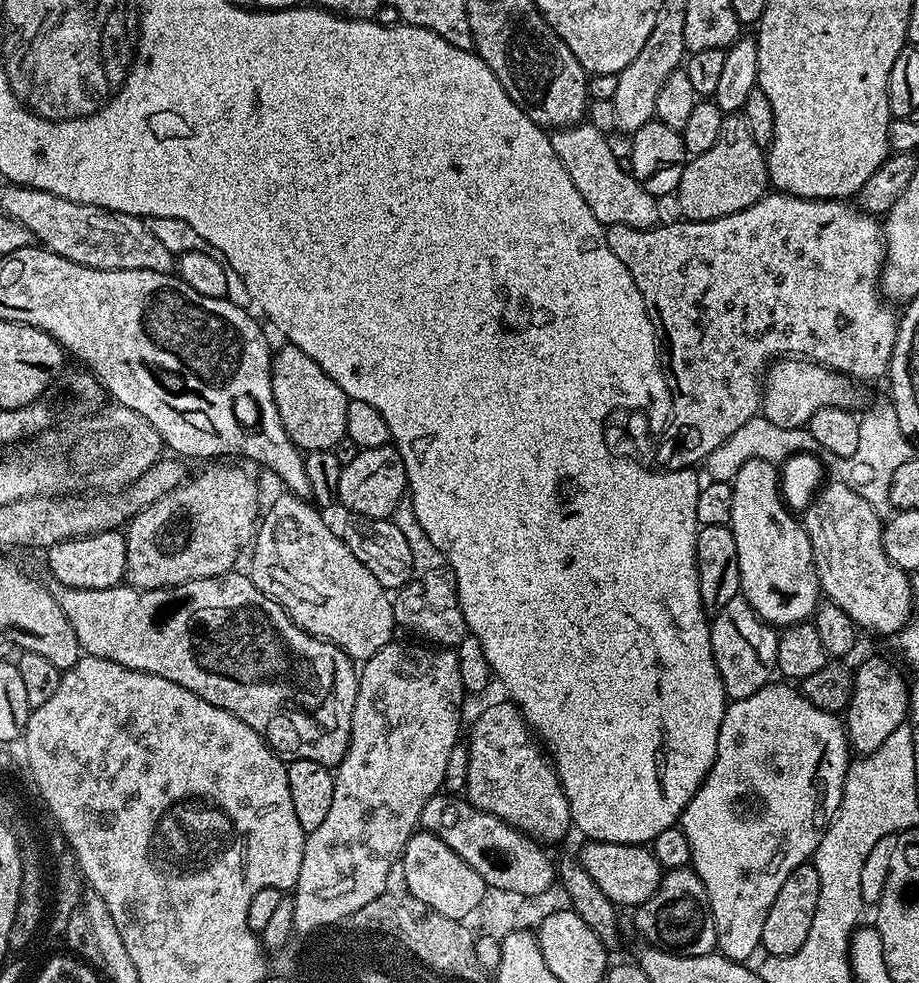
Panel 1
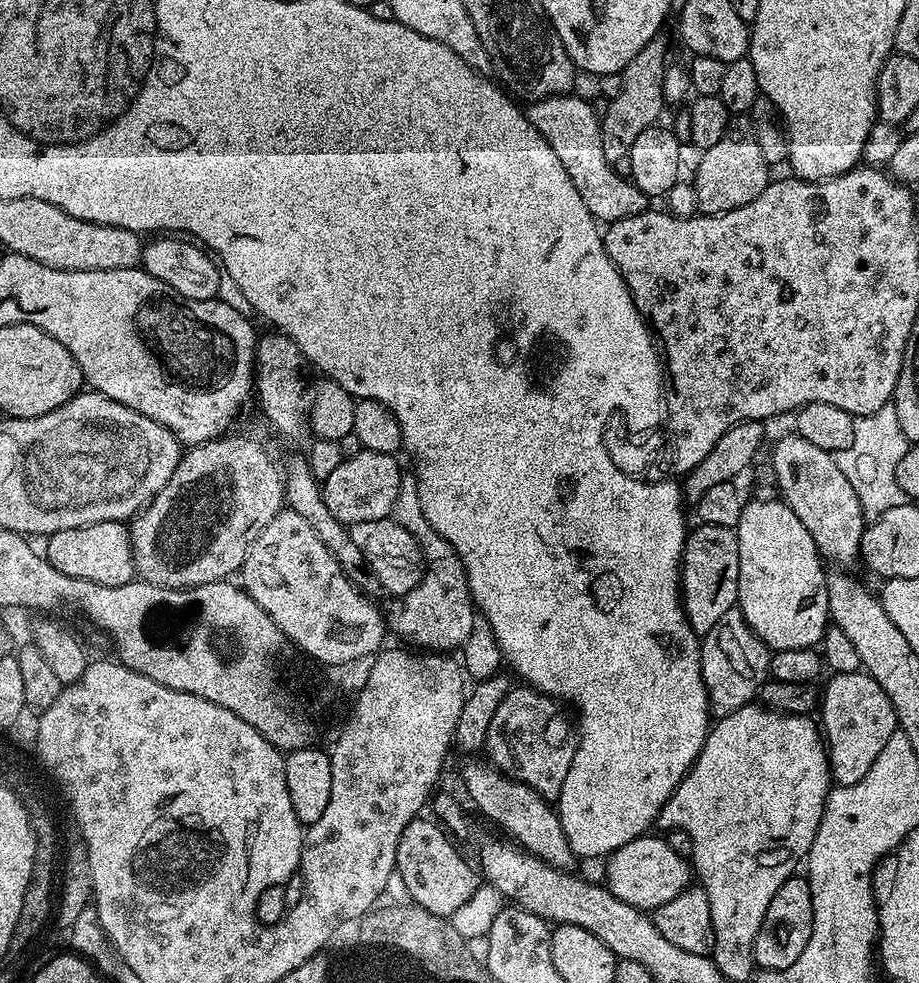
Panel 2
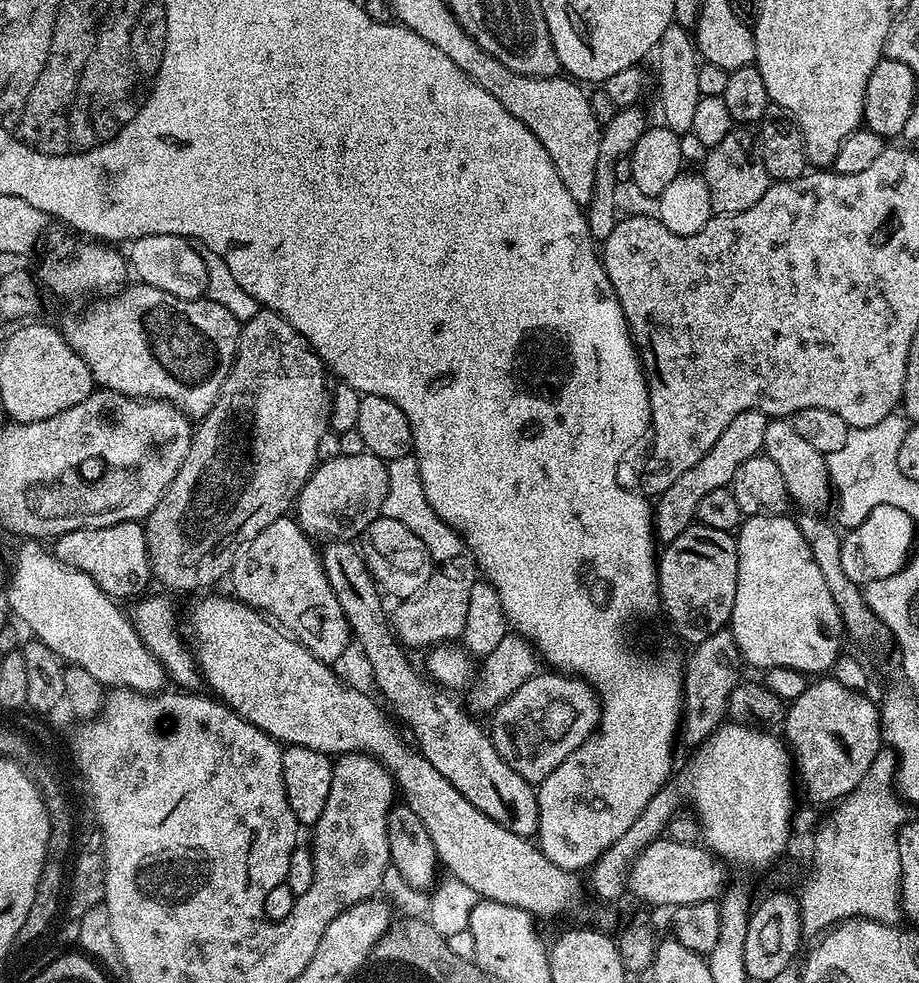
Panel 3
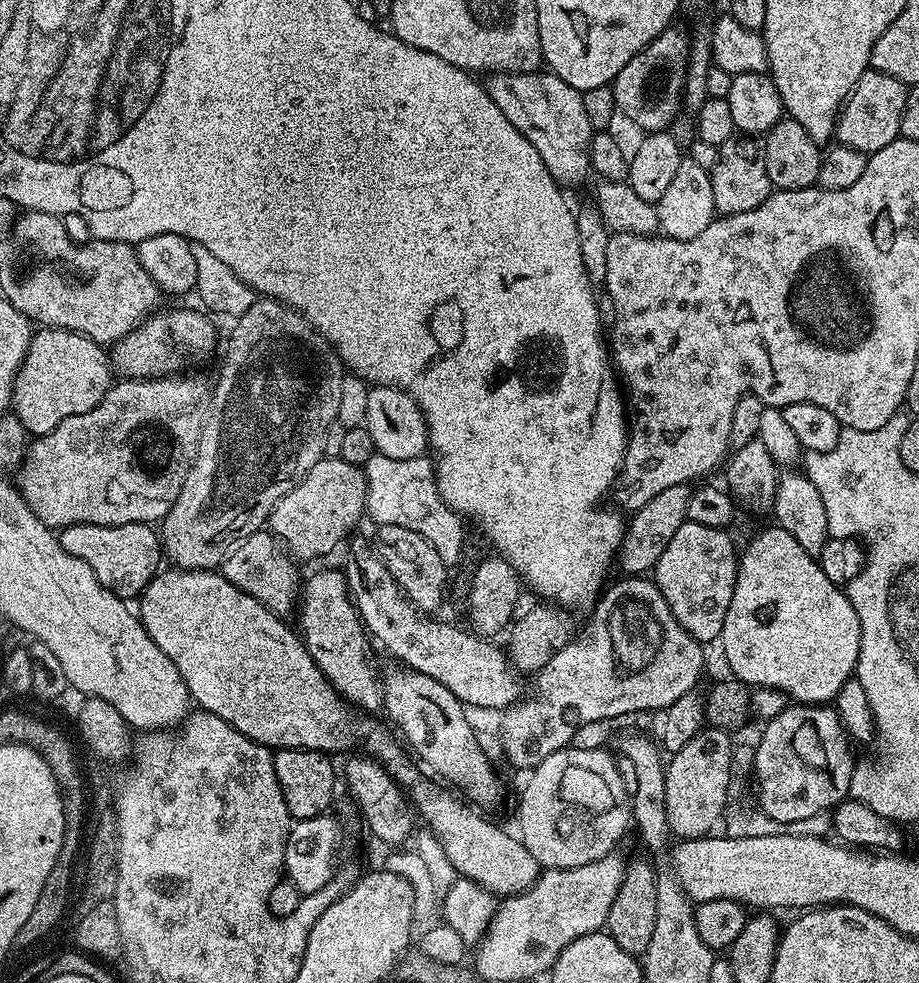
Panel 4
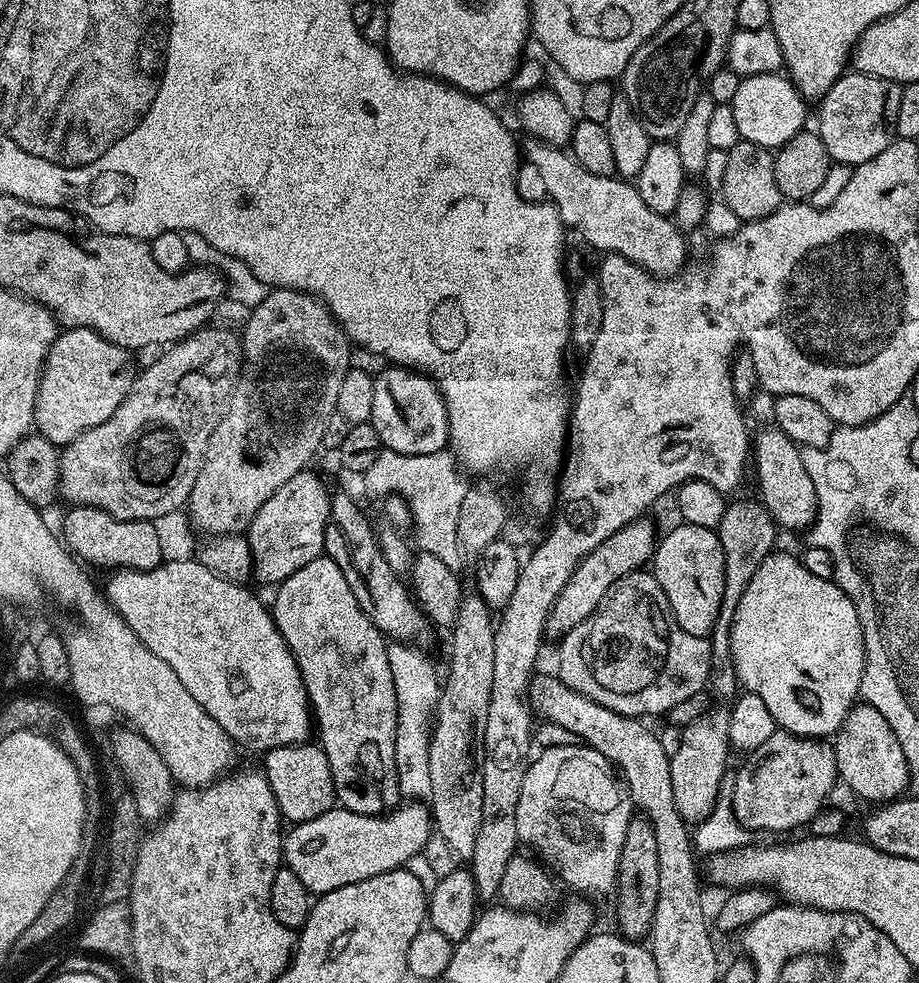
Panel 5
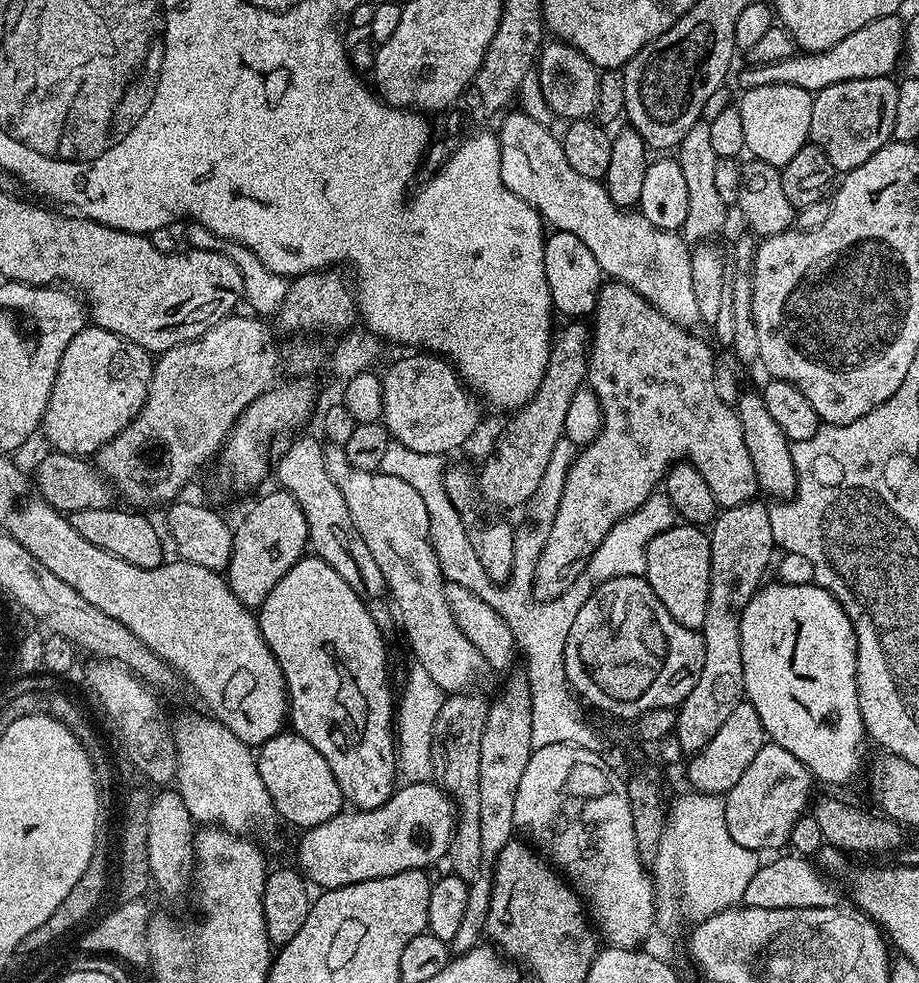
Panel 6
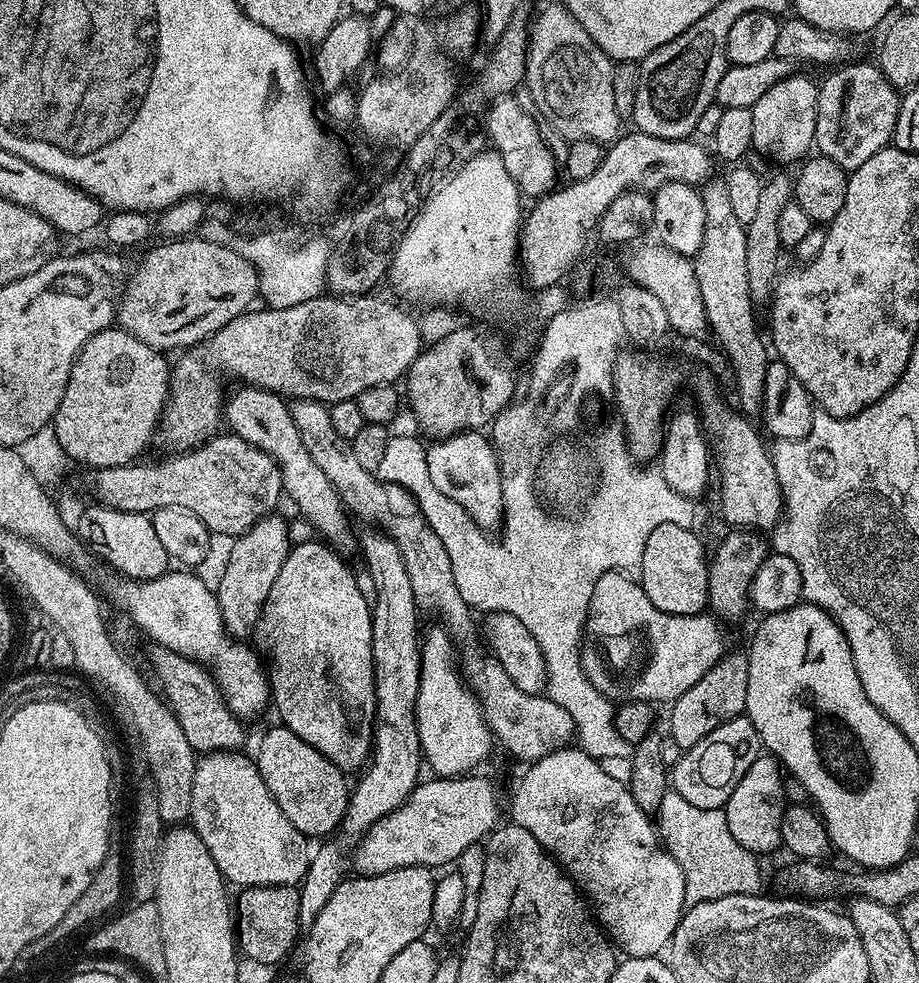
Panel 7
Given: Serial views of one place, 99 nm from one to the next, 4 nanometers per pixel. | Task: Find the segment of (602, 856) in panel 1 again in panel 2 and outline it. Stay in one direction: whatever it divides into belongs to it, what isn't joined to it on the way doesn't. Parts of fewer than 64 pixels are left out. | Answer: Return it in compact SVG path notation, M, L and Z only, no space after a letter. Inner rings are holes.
M652 835L639 836L630 842L626 842L626 846L615 848L612 855L607 857L605 864L608 865L604 868L604 876L608 879L606 887L608 891L614 894L614 898L622 898L622 902L641 910L654 910L658 906L670 902L670 898L678 898L678 894L682 894L690 886L690 881L694 876L689 861L683 856L674 854L674 850L670 850L668 841L663 835Z

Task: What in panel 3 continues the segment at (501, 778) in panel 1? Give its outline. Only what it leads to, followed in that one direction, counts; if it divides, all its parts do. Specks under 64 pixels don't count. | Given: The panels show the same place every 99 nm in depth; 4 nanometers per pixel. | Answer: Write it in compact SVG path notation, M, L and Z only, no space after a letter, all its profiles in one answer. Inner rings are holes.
M559 670L544 671L524 682L490 716L492 745L513 770L522 774L522 778L526 778L533 786L540 785L547 776L554 774L554 770L558 770L558 766L562 766L562 762L566 762L566 758L570 758L570 754L574 754L574 750L578 750L578 746L582 746L582 742L596 731L602 707L601 697L587 680Z

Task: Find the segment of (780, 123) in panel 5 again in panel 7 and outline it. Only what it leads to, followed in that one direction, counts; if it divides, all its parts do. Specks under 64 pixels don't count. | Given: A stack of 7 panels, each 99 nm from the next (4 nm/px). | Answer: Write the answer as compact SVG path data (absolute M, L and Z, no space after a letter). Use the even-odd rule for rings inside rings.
M799 74L788 76L758 98L752 108L753 149L767 159L778 162L801 161L813 149L817 130L817 94L819 87Z

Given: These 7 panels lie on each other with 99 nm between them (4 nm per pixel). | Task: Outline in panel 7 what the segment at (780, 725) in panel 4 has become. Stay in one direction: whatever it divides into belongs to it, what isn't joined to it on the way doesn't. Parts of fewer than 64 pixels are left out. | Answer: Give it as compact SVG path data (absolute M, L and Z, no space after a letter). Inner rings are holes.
M761 754L752 763L750 770L732 788L730 798L724 803L726 826L734 834L734 842L753 854L772 852L781 847L780 816L786 807L785 777L775 756ZM781 772L781 776L780 776Z

